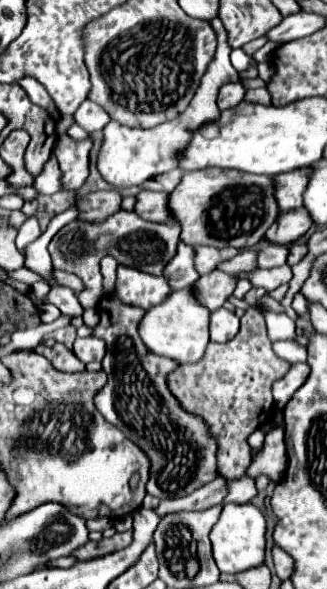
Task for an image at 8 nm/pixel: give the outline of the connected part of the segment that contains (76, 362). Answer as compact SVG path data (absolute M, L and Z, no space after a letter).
M56 342L52 347L38 345L36 351L40 355L46 355L50 359L50 363L58 371L66 371L66 373L80 373L80 371L84 371L84 363L62 343Z

